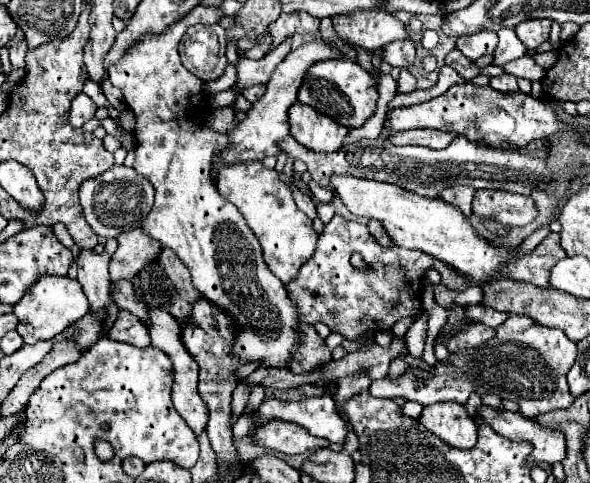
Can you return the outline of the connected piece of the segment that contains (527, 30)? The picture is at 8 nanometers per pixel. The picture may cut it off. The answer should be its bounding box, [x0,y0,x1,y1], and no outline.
[515,19,551,51]

